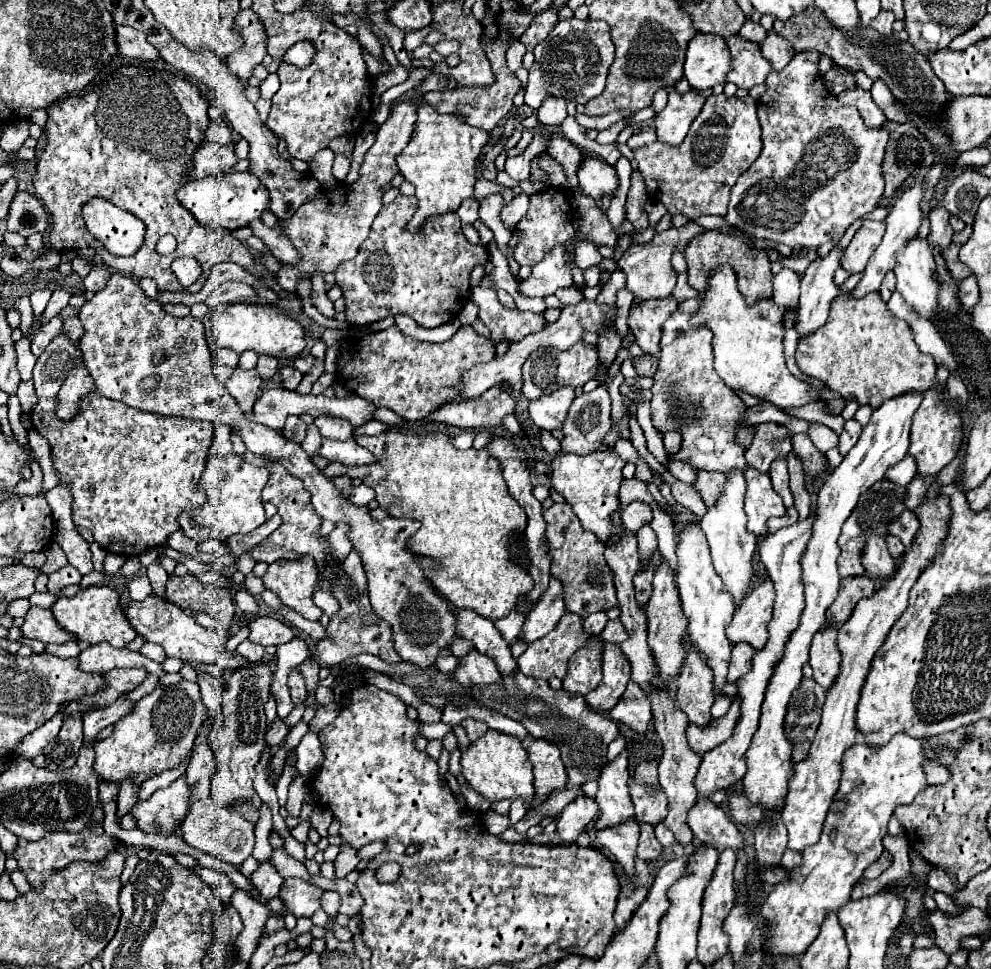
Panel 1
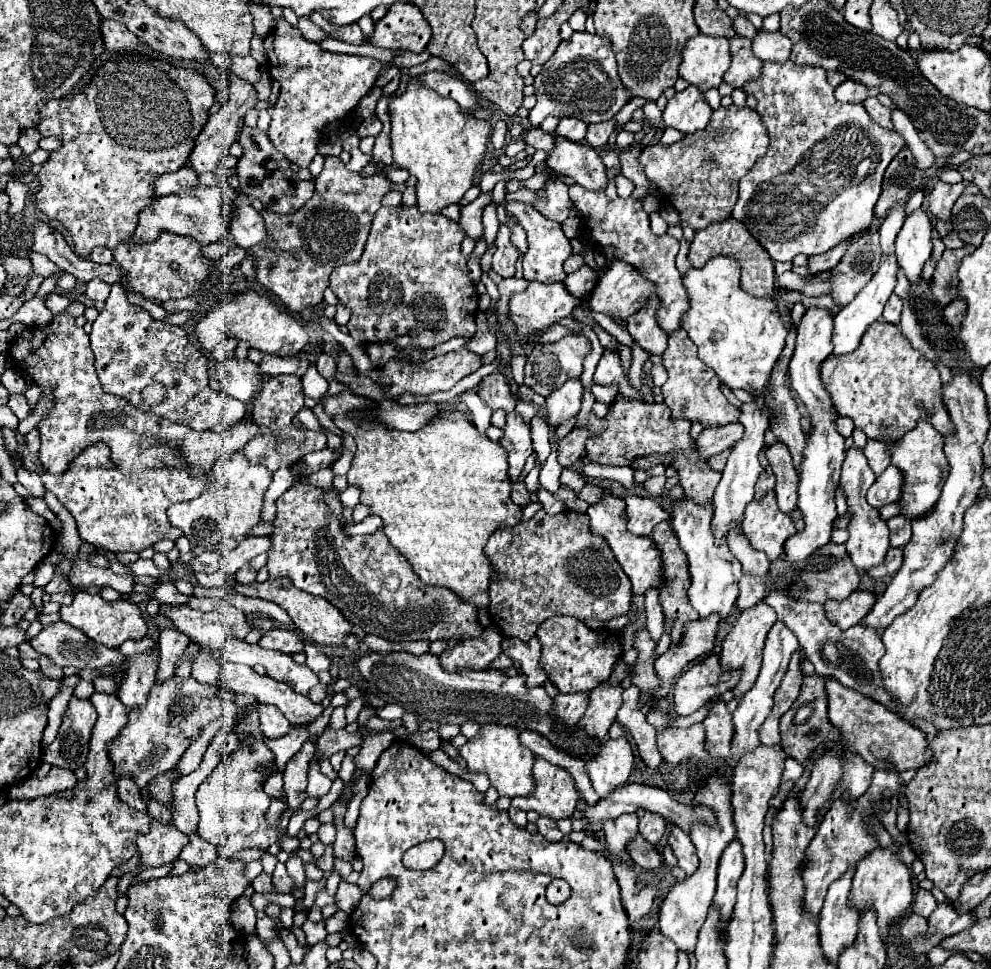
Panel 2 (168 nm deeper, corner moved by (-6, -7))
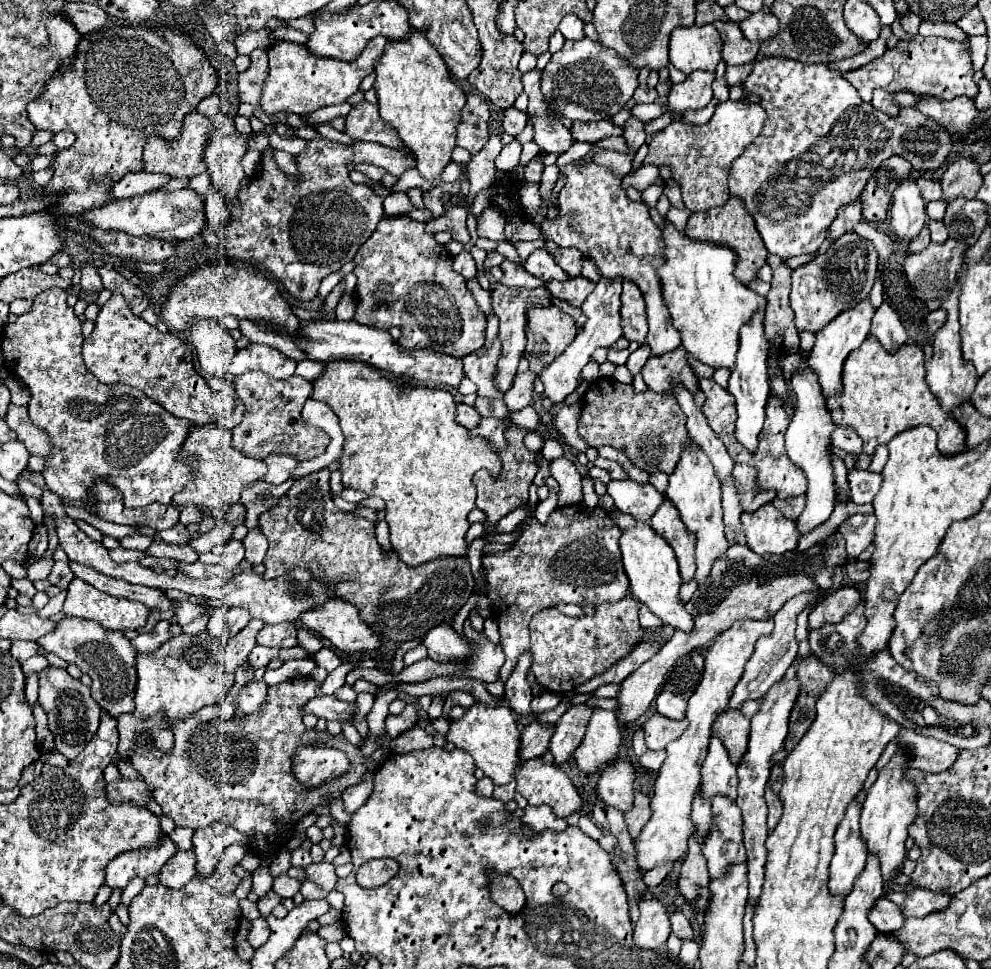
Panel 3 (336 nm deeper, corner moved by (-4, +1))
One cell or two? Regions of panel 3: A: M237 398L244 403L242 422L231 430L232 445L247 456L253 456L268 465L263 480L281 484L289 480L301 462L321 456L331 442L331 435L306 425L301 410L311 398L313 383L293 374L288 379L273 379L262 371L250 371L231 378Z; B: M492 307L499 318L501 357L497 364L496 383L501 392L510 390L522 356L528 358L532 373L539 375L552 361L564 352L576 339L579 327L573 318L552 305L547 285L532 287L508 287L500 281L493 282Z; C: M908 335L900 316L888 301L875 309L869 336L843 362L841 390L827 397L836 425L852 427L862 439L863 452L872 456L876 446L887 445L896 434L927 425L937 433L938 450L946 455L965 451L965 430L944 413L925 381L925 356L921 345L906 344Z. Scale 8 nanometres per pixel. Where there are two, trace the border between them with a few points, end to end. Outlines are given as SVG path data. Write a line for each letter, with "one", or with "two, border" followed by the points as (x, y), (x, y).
A: two, border (264, 460), (268, 455), (275, 453), (293, 455), (301, 461)
B: two, border (551, 305), (531, 307), (526, 312), (526, 343), (523, 355)
C: two, border (869, 335), (874, 336), (886, 350), (894, 350), (905, 343)

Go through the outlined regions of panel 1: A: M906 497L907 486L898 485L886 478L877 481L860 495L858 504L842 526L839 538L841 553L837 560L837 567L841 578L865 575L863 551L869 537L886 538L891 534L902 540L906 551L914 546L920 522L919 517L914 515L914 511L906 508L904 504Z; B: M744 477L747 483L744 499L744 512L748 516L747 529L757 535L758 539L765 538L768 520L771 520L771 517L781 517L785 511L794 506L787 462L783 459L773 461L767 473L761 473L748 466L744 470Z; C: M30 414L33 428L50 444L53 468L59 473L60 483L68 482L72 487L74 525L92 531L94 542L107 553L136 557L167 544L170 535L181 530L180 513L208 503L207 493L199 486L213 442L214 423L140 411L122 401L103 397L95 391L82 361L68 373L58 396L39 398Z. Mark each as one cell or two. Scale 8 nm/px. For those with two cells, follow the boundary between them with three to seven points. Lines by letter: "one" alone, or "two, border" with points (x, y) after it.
A: two, border (907, 509), (888, 526), (889, 533)
B: two, border (769, 472), (771, 485), (782, 500), (786, 510)
C: two, border (94, 391), (89, 390), (79, 399), (75, 414), (67, 419), (55, 411), (58, 396)

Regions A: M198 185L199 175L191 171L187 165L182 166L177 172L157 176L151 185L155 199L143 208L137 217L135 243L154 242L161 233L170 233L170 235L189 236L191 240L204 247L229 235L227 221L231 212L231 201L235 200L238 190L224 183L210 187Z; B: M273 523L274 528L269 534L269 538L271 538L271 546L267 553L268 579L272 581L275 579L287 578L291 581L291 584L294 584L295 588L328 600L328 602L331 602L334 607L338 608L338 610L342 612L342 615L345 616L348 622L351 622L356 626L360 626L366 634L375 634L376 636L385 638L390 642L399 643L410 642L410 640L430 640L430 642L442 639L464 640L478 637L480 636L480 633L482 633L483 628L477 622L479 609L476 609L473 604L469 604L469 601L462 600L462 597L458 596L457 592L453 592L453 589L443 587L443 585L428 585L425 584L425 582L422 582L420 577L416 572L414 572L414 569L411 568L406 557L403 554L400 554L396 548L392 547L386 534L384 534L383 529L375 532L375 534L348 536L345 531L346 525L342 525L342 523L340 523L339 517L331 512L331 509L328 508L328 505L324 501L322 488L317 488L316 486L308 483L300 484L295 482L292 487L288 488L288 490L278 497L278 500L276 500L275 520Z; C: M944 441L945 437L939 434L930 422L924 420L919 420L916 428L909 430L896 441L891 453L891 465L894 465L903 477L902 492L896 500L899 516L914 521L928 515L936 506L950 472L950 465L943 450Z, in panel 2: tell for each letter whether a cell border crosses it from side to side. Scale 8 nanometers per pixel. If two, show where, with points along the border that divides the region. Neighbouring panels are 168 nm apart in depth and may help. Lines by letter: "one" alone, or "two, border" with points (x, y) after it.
A: two, border (197, 186), (187, 187), (178, 193), (161, 195), (155, 198)
B: one
C: one

